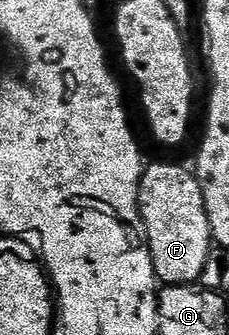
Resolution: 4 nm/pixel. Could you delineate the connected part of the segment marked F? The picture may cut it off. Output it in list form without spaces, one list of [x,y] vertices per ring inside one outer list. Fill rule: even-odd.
[[[170,162],[147,165],[142,171],[142,183],[138,185],[138,211],[142,213],[146,239],[150,242],[154,277],[166,286],[189,286],[197,283],[204,272],[204,262],[208,260],[212,249],[210,221],[197,177],[191,171],[189,174],[184,167],[173,166]]]

